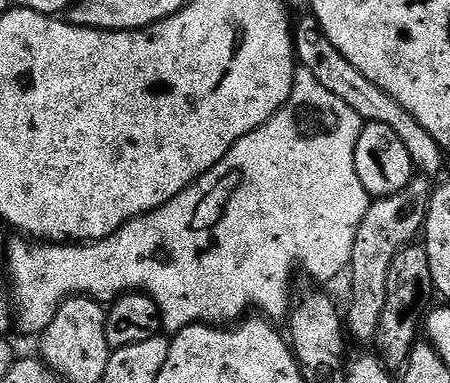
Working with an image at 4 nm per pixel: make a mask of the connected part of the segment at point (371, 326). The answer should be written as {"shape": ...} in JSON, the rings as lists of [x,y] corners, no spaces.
{"shape":[[[415,179],[404,185],[400,193],[394,193],[388,197],[372,200],[370,207],[365,211],[365,217],[361,219],[361,225],[357,227],[357,237],[353,239],[353,251],[349,274],[351,273],[351,302],[345,305],[345,329],[359,341],[370,342],[377,331],[377,323],[381,323],[381,310],[385,307],[385,283],[389,275],[389,263],[393,261],[393,255],[406,245],[412,244],[420,236],[425,220],[425,206],[429,200],[428,186],[423,186],[422,180]]]}

